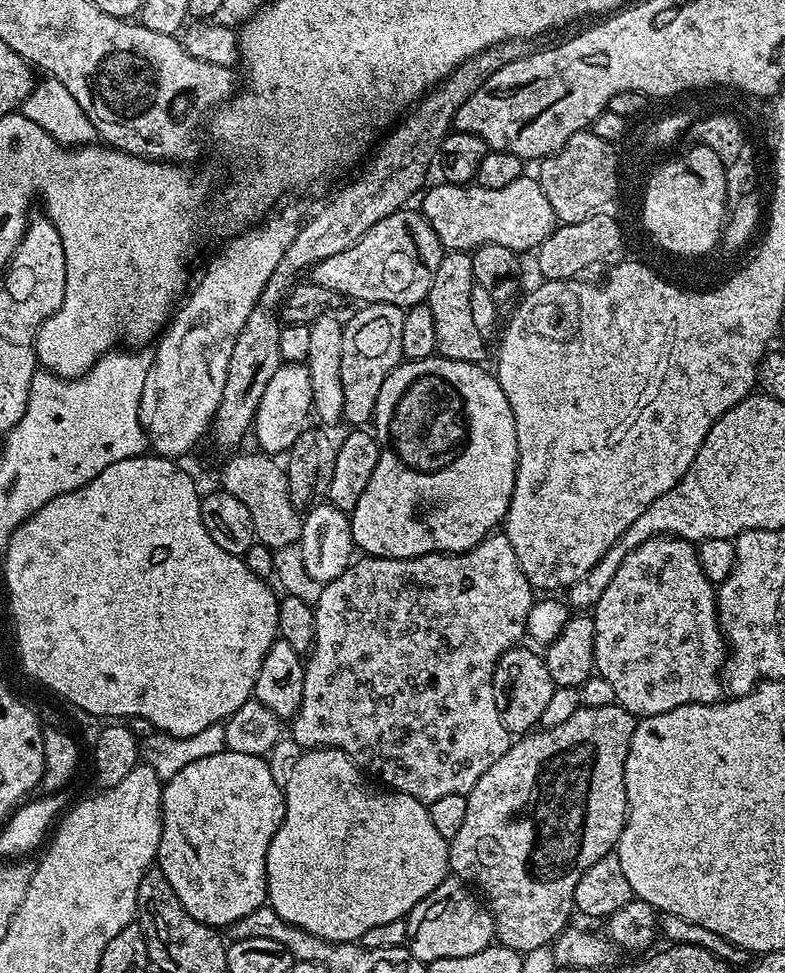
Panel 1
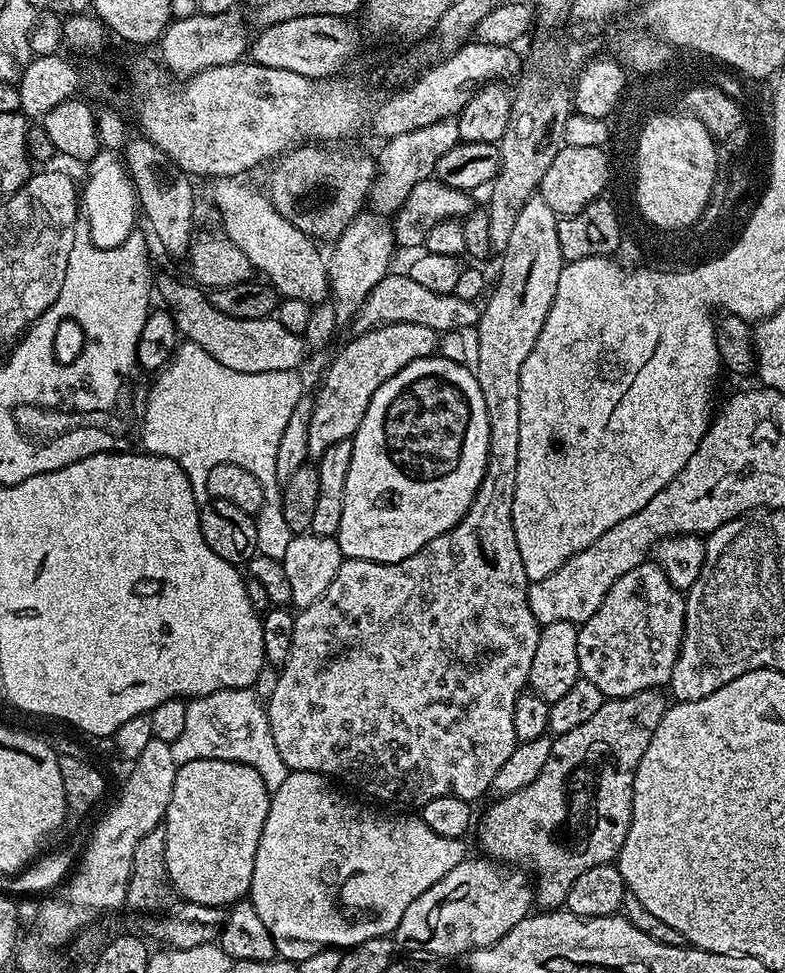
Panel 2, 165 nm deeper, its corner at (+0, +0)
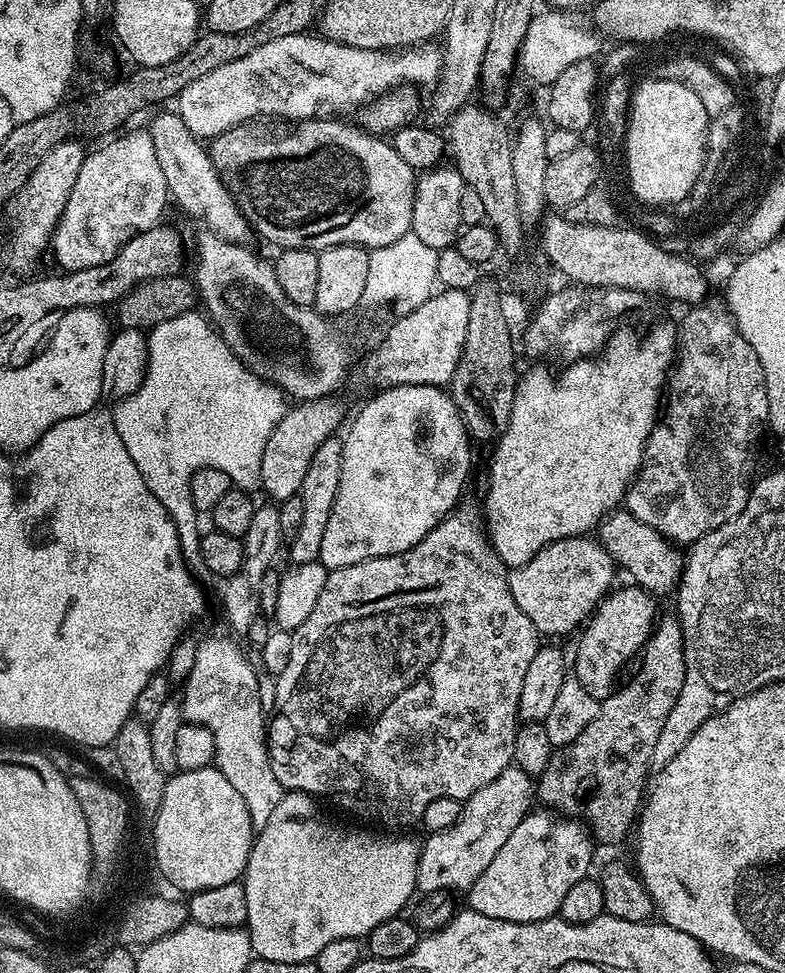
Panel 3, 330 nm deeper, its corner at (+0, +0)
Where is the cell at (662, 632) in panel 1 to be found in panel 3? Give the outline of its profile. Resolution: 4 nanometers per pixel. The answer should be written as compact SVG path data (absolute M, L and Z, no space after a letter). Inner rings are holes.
M639 586L631 587L622 588L618 592L616 592L617 590L611 591L605 596L597 604L596 611L588 617L582 631L579 633L579 636L581 636L580 641L576 644L576 672L574 672L574 678L586 688L587 693L592 694L598 701L605 700L607 696L612 695L614 691L612 683L615 682L616 675L620 672L620 667L627 660L634 659L633 661L635 661L643 653L644 643L650 639L658 623L655 604L657 601L649 593L645 592L643 588Z

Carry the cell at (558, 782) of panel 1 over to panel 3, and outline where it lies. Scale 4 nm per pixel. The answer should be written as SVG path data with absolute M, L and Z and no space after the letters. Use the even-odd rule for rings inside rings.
M669 614L665 620L663 617L657 623L652 636L644 643L639 664L640 673L621 692L620 689L613 691L612 695L599 701L600 709L597 717L572 742L553 751L549 765L538 777L539 803L544 803L541 805L545 809L565 818L583 822L599 843L601 840L604 844L616 844L628 831L629 835L642 811L642 801L646 796L646 781L650 776L650 765L654 754L654 742L658 742L662 722L666 722L666 714L670 714L682 690L682 682L686 674L682 626L675 615Z

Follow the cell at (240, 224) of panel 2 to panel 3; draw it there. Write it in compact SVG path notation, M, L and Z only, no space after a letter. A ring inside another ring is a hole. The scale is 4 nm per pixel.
M175 110L158 113L150 124L150 131L174 204L176 202L186 215L201 220L205 224L203 227L215 236L221 236L230 244L244 244L250 233L248 219L240 212L218 170L214 170L209 149L186 130L186 122L182 122L180 113Z

